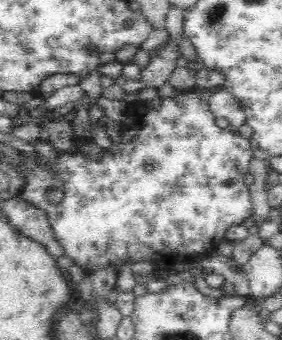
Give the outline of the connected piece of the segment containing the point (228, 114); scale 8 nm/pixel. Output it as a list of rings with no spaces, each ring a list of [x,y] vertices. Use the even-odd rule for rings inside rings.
[[[224,88],[212,90],[208,98],[208,107],[216,119],[228,120],[228,127],[231,131],[237,132],[238,128],[245,124],[246,114],[240,106],[240,101]]]

